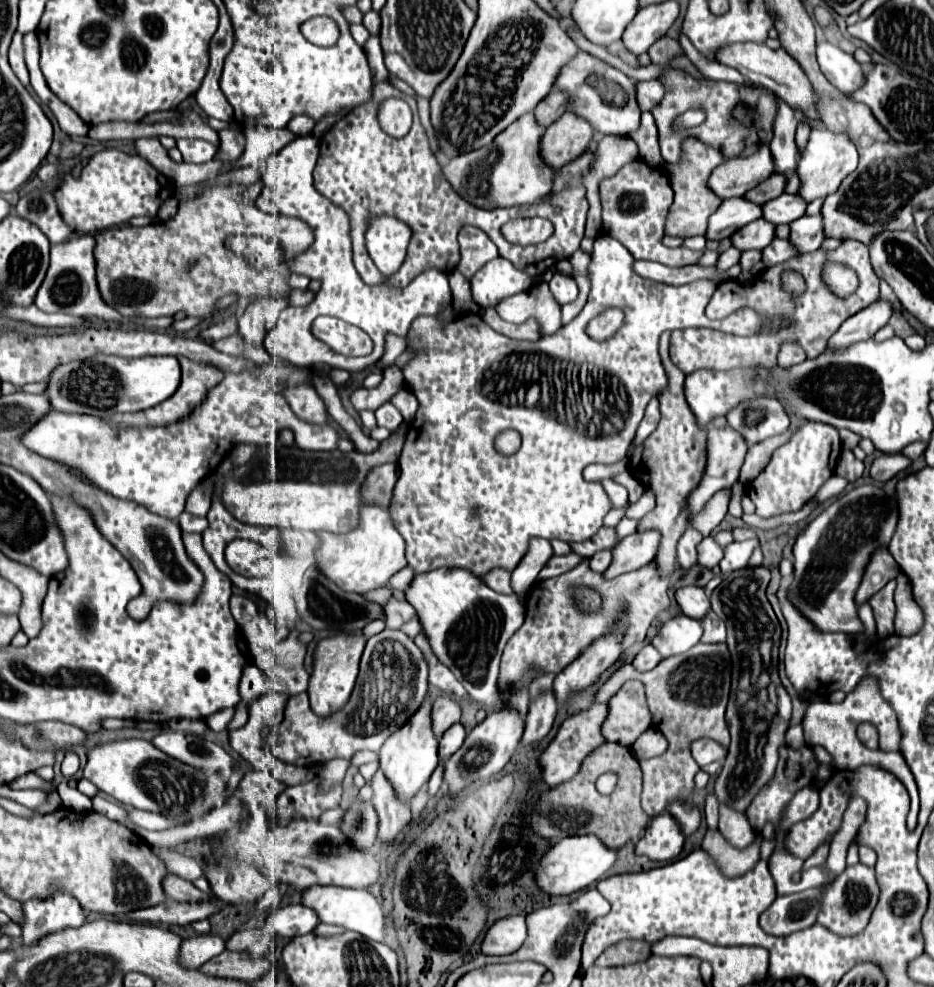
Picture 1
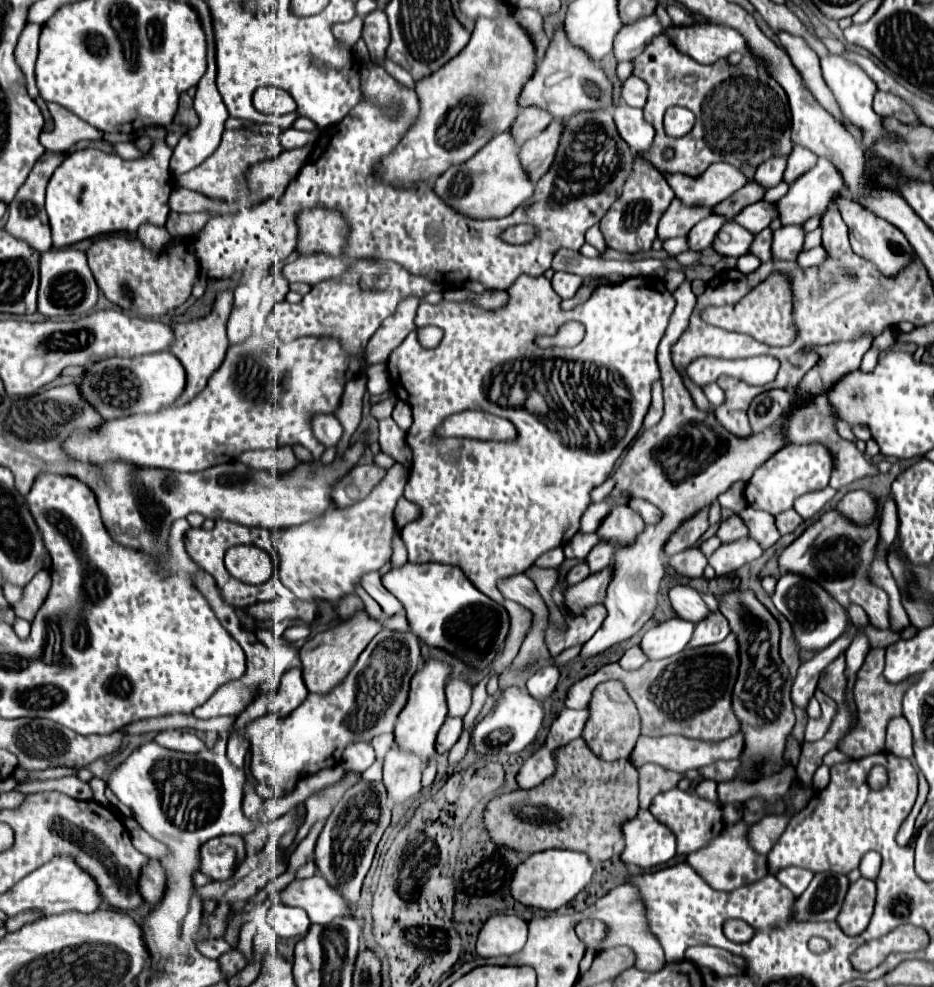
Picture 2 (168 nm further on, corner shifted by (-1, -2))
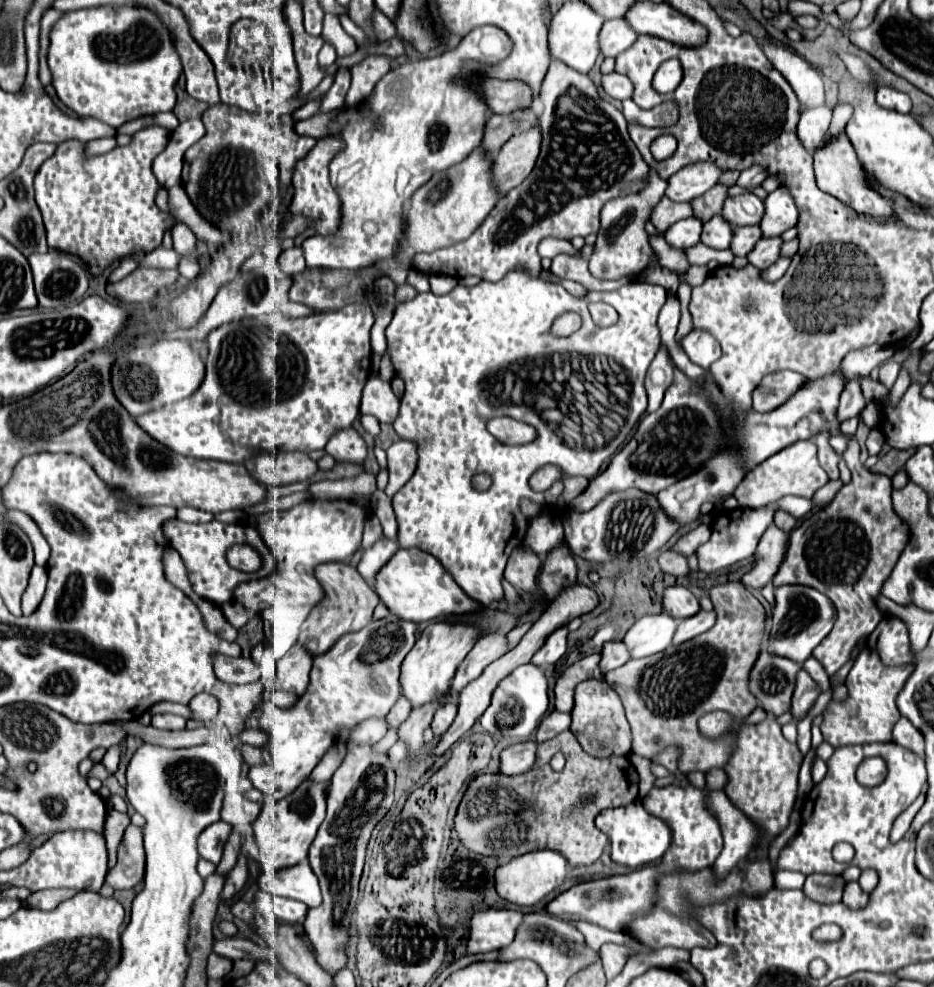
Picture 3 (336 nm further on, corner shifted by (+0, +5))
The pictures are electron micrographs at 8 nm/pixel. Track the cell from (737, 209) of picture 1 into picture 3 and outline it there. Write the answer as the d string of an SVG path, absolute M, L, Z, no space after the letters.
M689 217L689 219L683 219L683 221L673 223L673 225L667 229L665 239L667 239L667 243L671 243L673 247L689 249L689 247L693 247L693 245L699 243L699 239L701 239L701 229L703 229L701 219Z

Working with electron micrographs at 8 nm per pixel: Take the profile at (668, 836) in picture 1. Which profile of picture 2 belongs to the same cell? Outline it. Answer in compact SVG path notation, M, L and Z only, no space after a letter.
M640 810L632 820L624 822L622 836L626 840L620 854L624 864L654 868L666 864L676 854L676 836L648 810Z

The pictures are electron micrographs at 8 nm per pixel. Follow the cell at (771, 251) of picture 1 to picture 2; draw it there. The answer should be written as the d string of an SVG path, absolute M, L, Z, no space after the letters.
M766 228L754 236L752 246L750 246L750 254L754 254L760 262L768 262L772 258L770 246L772 246L772 230Z

